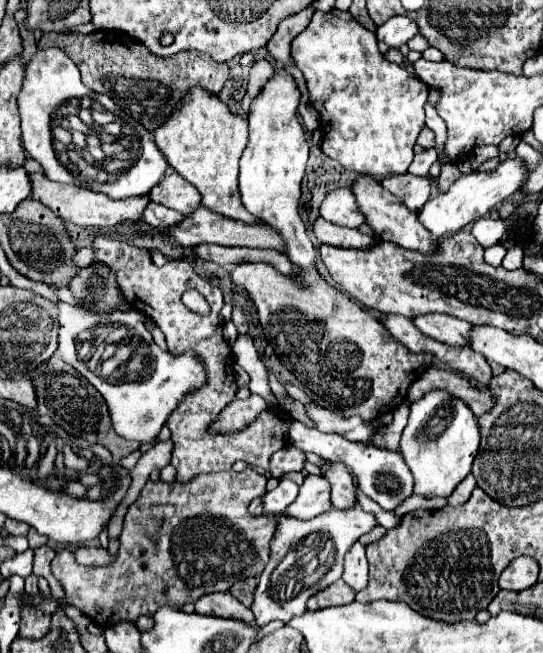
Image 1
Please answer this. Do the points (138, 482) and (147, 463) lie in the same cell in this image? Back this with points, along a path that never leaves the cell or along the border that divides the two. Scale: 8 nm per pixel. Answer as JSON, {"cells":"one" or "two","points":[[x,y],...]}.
{"cells":"one","points":[[138,473]]}

